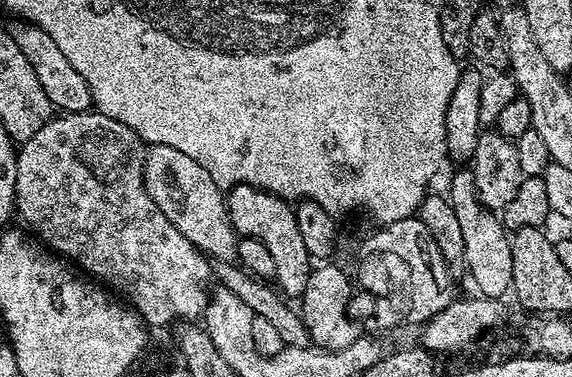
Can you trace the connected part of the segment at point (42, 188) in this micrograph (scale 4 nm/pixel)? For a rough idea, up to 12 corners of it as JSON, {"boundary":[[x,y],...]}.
{"boundary":[[95,109],[16,153],[35,238],[149,328],[199,320],[212,264]]}

